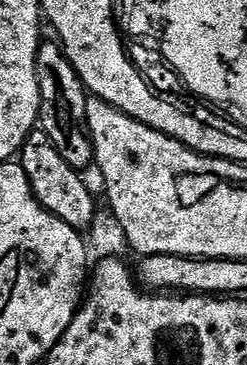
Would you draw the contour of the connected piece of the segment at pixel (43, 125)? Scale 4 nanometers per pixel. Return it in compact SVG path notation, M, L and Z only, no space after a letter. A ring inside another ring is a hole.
M41 41L40 51L36 57L36 79L40 89L40 116L39 129L50 136L54 148L70 164L70 168L84 172L87 166L91 167L96 160L94 144L88 134L88 121L86 120L86 104L90 97L85 90L78 72L70 64L64 54L64 47L59 41Z

